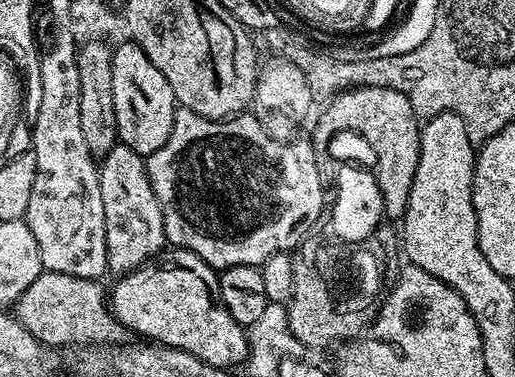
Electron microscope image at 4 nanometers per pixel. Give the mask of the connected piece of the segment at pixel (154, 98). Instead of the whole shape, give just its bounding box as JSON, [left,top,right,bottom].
[112,39,178,155]

